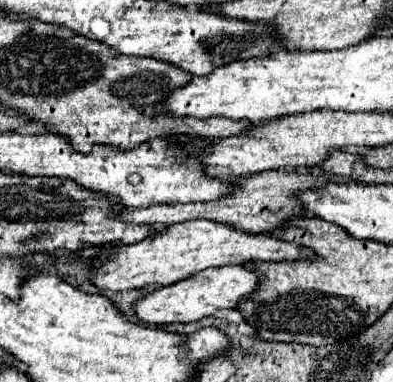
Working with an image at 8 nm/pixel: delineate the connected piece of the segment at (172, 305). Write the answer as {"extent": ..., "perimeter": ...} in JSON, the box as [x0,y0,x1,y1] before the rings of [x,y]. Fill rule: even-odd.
{"extent":[136,265,260,323],"perimeter":[[[230,265],[220,269],[206,269],[176,285],[168,285],[148,293],[148,297],[136,303],[136,315],[146,323],[190,323],[214,315],[220,309],[236,309],[240,301],[250,297],[260,285],[260,275],[250,267]]]}

